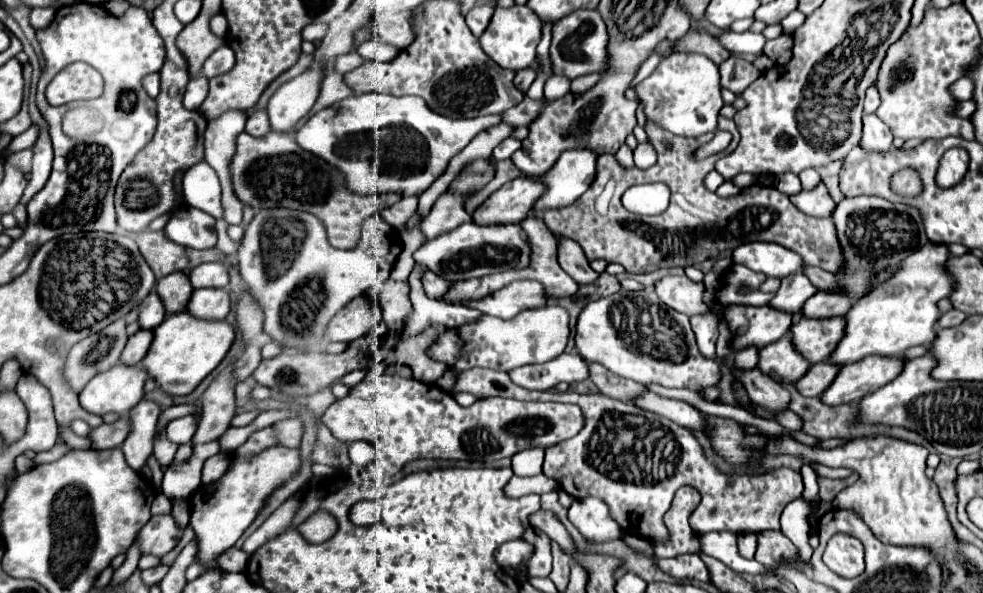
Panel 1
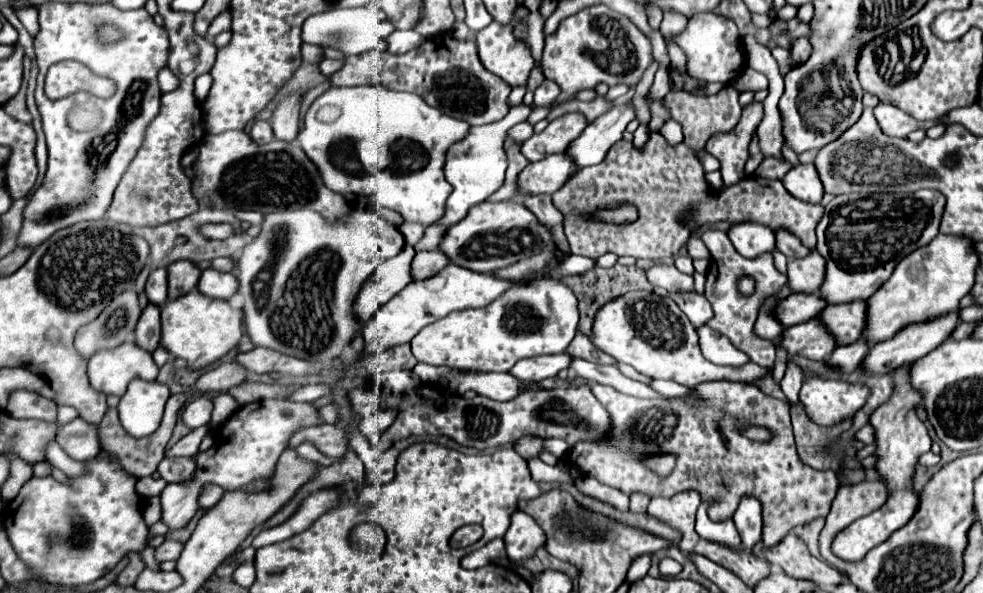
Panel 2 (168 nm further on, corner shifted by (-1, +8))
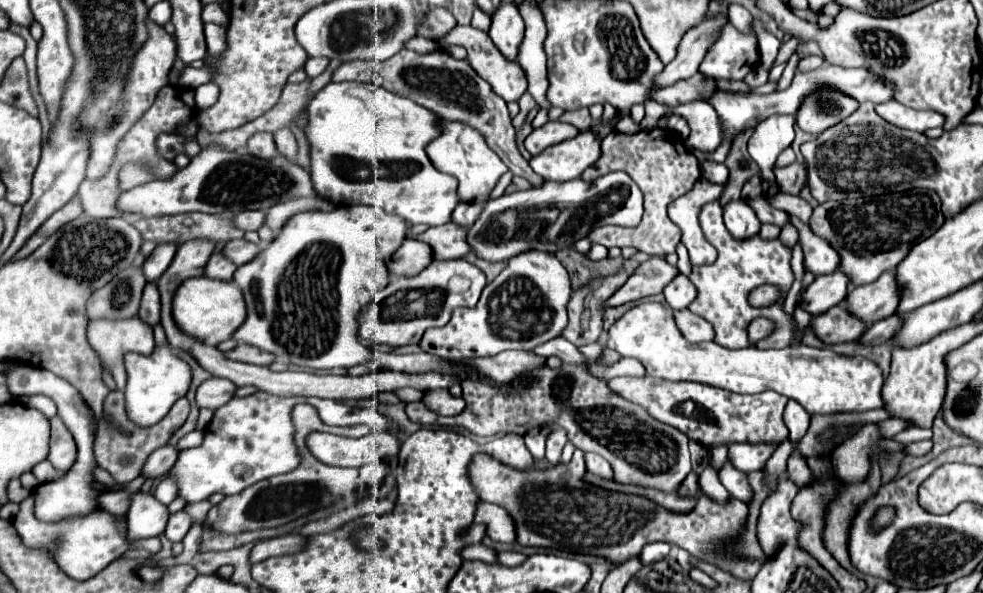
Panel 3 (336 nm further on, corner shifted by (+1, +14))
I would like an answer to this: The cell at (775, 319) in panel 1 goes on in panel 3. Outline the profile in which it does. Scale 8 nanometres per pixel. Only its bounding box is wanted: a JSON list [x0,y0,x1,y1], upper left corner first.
[801,270,849,316]

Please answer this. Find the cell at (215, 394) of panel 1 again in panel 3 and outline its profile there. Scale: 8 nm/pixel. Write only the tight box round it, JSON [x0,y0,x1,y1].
[143,446,177,480]

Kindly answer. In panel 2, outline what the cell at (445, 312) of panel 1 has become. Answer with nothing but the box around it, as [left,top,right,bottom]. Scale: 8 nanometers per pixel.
[413,226,447,252]

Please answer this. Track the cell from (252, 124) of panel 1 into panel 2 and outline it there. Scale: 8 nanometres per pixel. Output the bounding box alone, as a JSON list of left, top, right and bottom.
[251,120,273,144]

